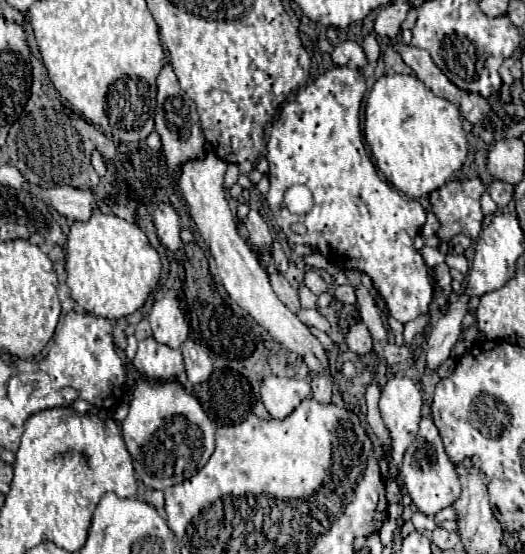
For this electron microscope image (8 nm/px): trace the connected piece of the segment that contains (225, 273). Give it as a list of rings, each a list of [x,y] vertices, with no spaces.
[[[207,155],[203,161],[185,163],[181,167],[181,175],[179,175],[179,189],[183,193],[183,199],[187,201],[191,219],[195,221],[201,237],[205,239],[205,243],[211,249],[211,255],[217,263],[217,271],[223,281],[223,287],[227,289],[229,297],[241,309],[245,309],[261,327],[265,327],[277,343],[281,343],[285,349],[303,357],[303,361],[311,373],[327,373],[331,369],[331,365],[329,365],[327,351],[323,349],[321,341],[309,331],[307,325],[303,325],[299,321],[299,317],[295,313],[291,313],[281,303],[281,299],[271,289],[267,271],[259,265],[259,261],[253,255],[253,251],[249,249],[249,245],[241,239],[239,231],[237,231],[237,219],[233,217],[229,203],[225,199],[225,193],[223,193],[225,171],[227,171],[227,163],[223,159],[219,159],[217,155]]]

